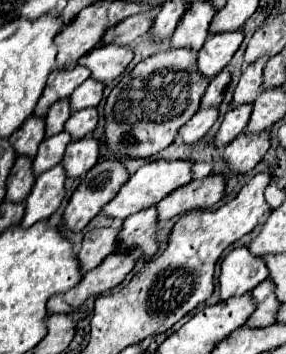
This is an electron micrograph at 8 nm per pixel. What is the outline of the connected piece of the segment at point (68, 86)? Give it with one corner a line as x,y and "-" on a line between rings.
75,67
71,71
67,69
55,69
51,75
49,75
49,81
47,81
47,87
35,107
35,115
45,115
47,109
59,101
59,99
65,99
69,97
85,79
89,79
91,71
87,67

